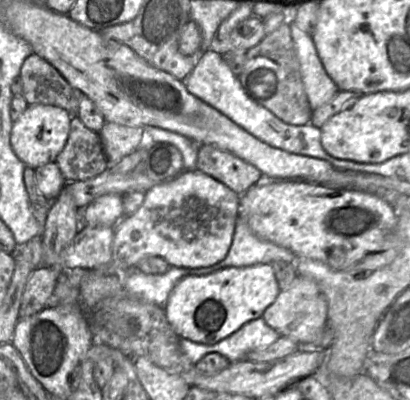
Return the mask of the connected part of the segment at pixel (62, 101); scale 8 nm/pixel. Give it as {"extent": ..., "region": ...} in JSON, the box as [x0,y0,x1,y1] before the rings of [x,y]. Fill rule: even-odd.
{"extent":[18,53,84,116],"region":[[[36,53],[25,59],[18,77],[22,82],[22,95],[29,106],[52,105],[77,116],[84,95],[73,88],[56,68]]]}

